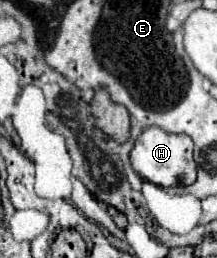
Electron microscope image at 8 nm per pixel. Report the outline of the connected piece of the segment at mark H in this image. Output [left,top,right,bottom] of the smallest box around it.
[131,127,195,187]

